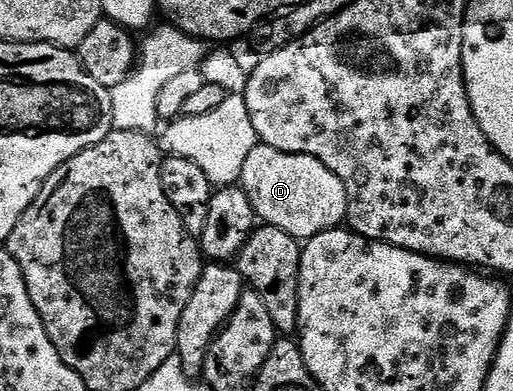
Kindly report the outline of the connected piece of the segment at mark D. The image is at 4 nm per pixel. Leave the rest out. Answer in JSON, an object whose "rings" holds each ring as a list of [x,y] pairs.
{"rings":[[[259,142],[243,166],[239,184],[247,198],[251,198],[258,221],[291,234],[298,242],[344,225],[349,215],[347,190],[343,182],[339,182],[339,178],[331,174],[323,162],[303,154],[275,150]]]}

